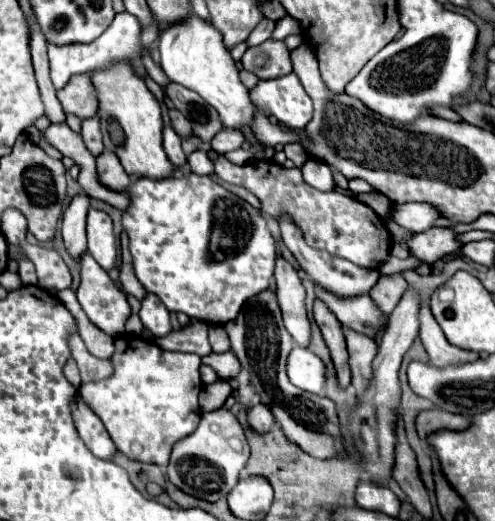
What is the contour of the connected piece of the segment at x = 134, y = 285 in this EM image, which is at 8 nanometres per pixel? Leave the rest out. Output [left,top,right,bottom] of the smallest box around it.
[120,235,146,299]

